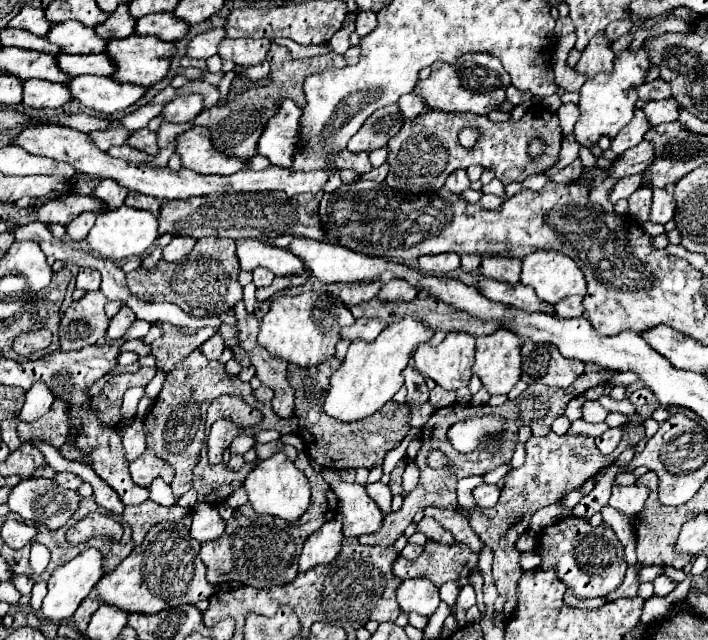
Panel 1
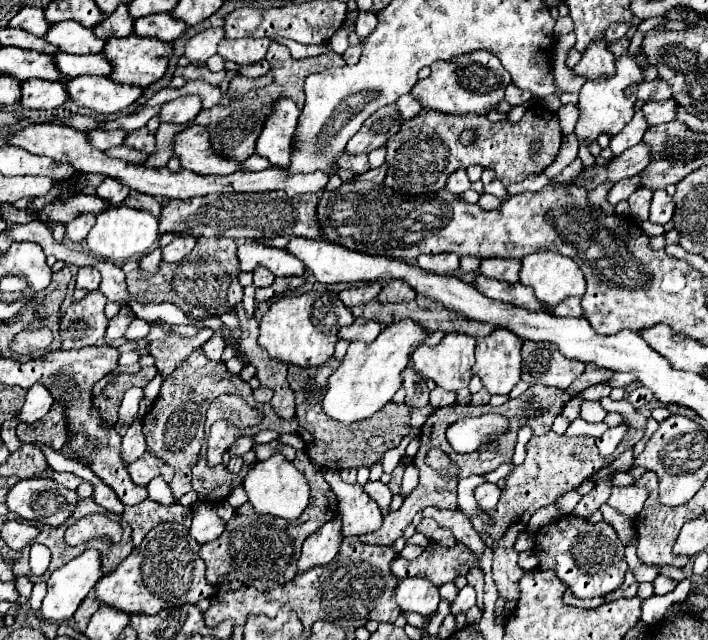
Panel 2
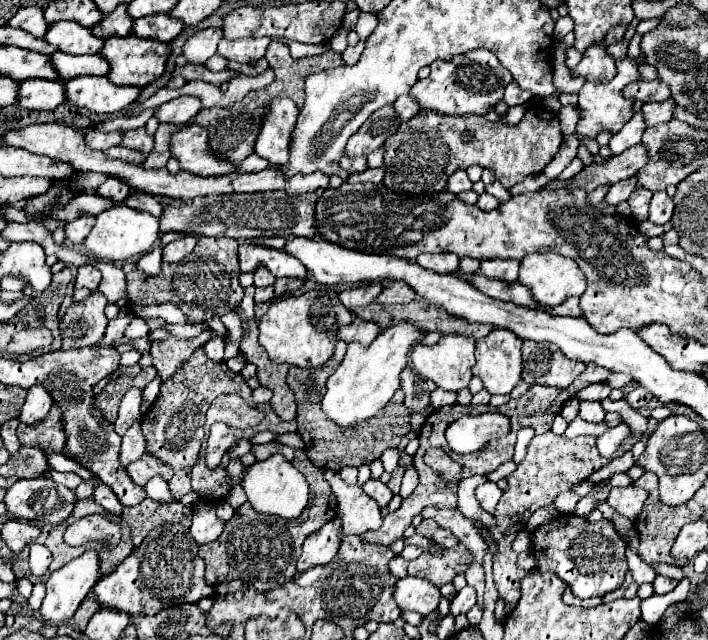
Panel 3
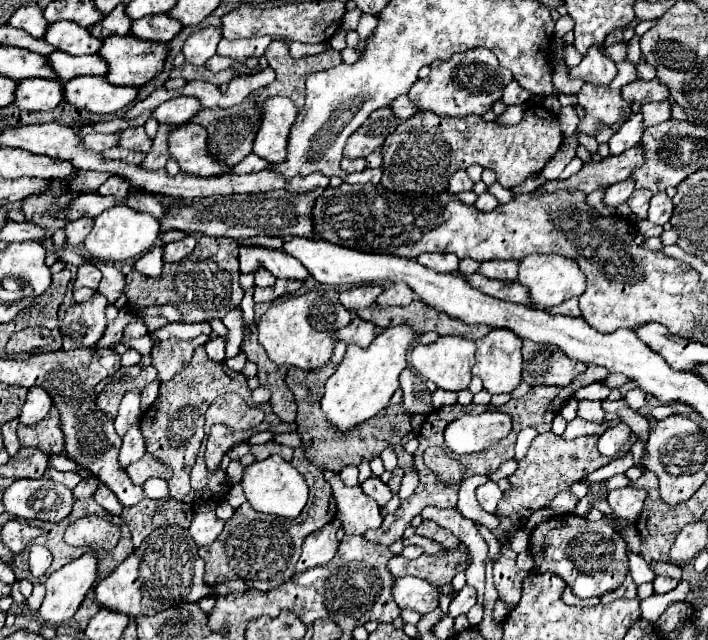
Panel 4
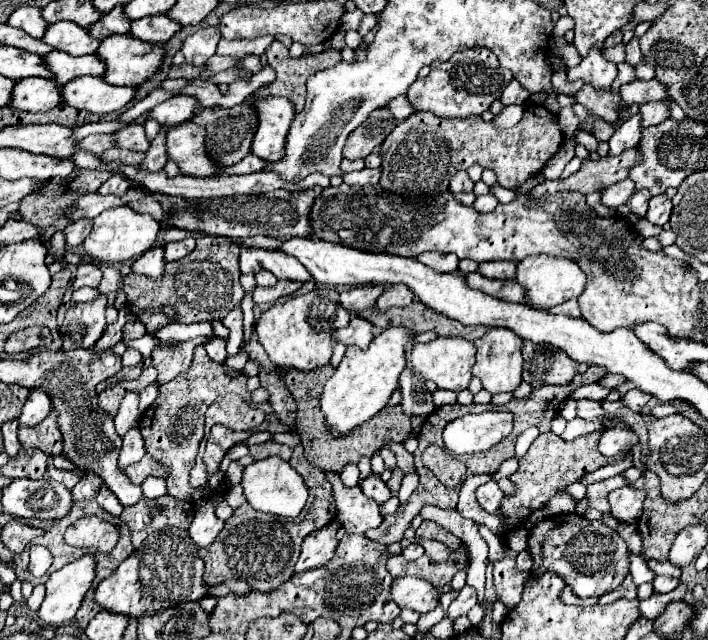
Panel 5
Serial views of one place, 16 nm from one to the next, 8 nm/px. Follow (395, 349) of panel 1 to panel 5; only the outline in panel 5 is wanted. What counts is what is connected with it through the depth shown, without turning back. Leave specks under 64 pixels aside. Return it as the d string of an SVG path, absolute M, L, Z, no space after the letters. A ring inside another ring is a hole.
M388 328L380 336L376 336L368 350L348 348L334 376L324 384L324 392L320 396L320 410L324 414L324 428L332 434L334 440L348 436L354 428L376 416L390 398L390 394L398 388L398 376L406 366L404 348L410 342L412 334L406 328Z

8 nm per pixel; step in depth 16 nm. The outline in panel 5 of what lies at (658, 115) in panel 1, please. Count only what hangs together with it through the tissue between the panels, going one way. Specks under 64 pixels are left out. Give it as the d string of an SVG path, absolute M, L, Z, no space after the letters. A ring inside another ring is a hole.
M652 102L652 104L640 106L640 116L642 116L642 126L654 126L666 120L670 114L664 102Z

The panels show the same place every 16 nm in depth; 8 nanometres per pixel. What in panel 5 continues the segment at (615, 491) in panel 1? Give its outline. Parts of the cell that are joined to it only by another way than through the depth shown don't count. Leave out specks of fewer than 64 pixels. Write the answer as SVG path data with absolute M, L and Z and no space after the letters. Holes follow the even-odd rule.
M622 486L614 492L610 492L610 510L612 516L626 522L626 524L636 524L638 518L642 516L642 504L644 504L644 492L632 488L632 486Z

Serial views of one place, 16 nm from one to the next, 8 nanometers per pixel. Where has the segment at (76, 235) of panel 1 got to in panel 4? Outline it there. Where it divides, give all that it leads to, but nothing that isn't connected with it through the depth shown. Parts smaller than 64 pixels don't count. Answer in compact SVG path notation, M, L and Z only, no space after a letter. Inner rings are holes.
M80 218L80 220L70 222L70 224L64 228L66 244L68 244L68 246L78 246L78 244L82 244L90 230L92 230L92 220L90 220L90 218Z

